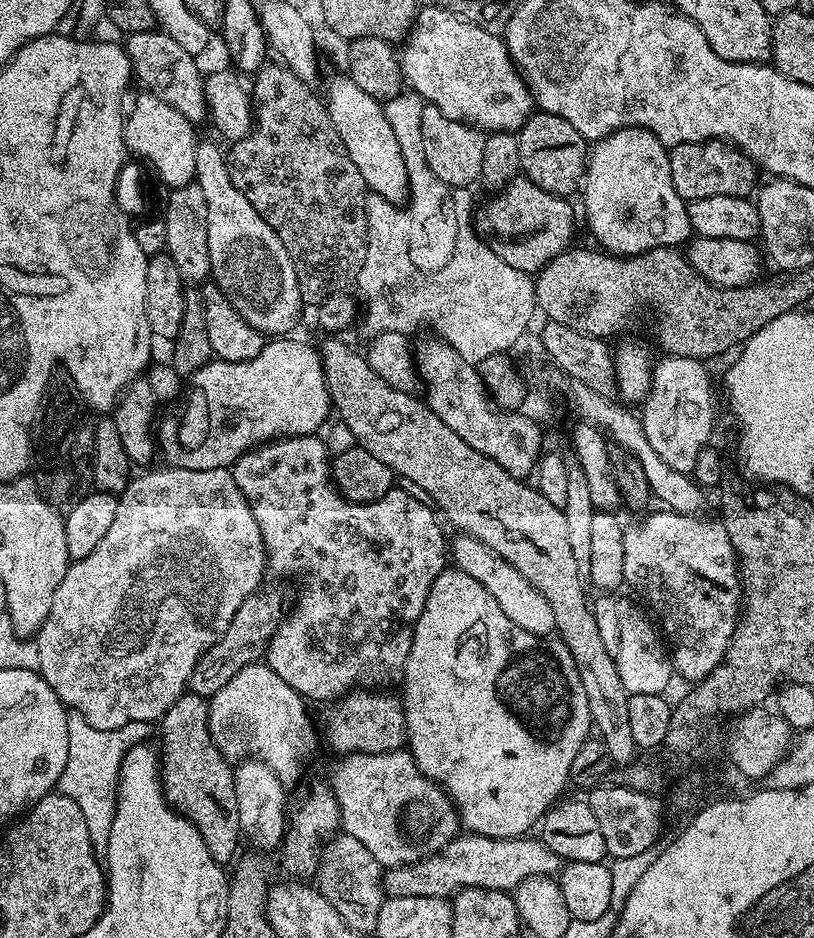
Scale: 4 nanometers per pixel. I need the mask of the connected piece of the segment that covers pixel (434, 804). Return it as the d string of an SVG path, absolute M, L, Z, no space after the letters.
M353 752L341 755L337 760L340 761L332 772L330 787L340 807L340 828L347 835L358 838L385 869L417 864L442 850L461 831L460 814L455 804L439 784L418 770L411 752Z

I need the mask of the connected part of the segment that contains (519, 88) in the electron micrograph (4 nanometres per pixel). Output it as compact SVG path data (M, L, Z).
M447 6L421 7L411 25L410 35L403 41L404 49L401 47L398 52L403 81L421 100L438 106L438 110L442 110L442 114L450 118L463 120L464 123L471 124L488 134L515 133L532 115L534 101L503 39L494 33L495 31L470 22L465 16L460 16Z

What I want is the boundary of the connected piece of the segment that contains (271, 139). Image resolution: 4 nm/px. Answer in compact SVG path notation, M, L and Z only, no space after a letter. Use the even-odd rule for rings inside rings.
M265 62L261 64L260 69L254 73L253 84L250 84L250 95L254 105L254 123L252 131L248 133L246 138L235 141L227 149L226 159L228 161L228 169L230 170L230 178L234 182L234 186L238 186L238 190L242 190L242 194L246 194L246 202L250 202L250 206L254 206L254 210L258 210L258 214L262 214L262 218L266 218L268 225L276 231L282 238L282 242L286 246L286 250L290 254L290 258L296 267L296 277L298 278L298 290L300 291L300 299L305 305L319 306L326 298L343 293L348 283L355 281L360 275L362 266L366 262L366 246L368 245L368 215L366 214L366 189L364 187L364 179L362 174L358 174L358 166L354 166L354 162L350 162L350 154L346 154L346 146L342 146L342 138L338 138L338 130L334 130L334 122L330 122L330 114L328 113L328 105L323 99L320 100L311 92L309 81L300 80L293 72L283 63Z

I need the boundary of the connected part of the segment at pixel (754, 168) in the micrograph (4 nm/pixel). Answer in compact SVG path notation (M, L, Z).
M699 140L675 145L669 151L669 160L674 189L685 202L719 196L751 197L757 191L758 166L742 149L726 140Z

